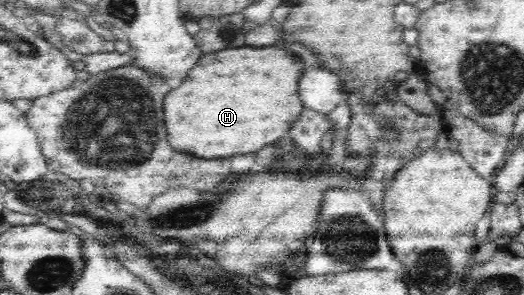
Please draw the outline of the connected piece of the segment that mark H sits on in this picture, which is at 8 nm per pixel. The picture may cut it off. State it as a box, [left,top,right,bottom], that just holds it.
[163,44,306,159]

